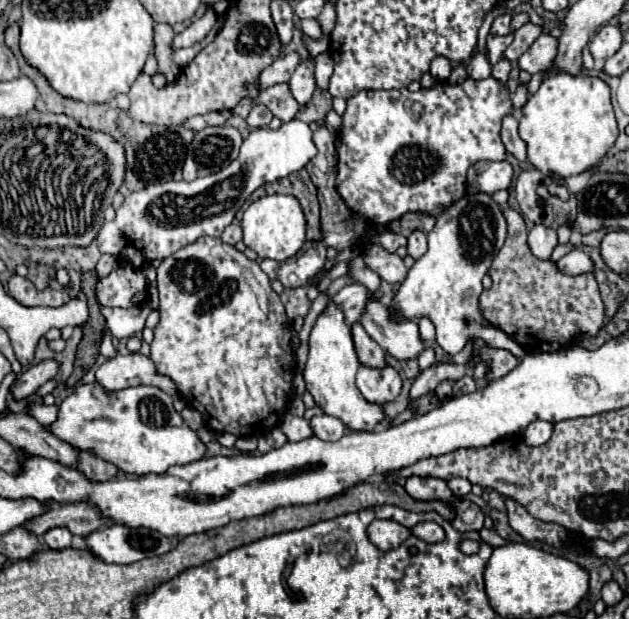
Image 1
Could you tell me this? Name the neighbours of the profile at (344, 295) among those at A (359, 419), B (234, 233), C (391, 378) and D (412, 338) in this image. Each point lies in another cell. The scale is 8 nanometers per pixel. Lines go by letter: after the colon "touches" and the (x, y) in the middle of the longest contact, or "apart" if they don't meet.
A: touches (341, 311)
B: apart
C: apart
D: touches (366, 307)

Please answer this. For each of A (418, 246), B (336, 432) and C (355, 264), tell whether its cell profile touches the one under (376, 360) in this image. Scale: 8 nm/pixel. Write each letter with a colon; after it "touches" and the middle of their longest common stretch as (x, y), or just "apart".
A: apart
B: apart
C: apart

